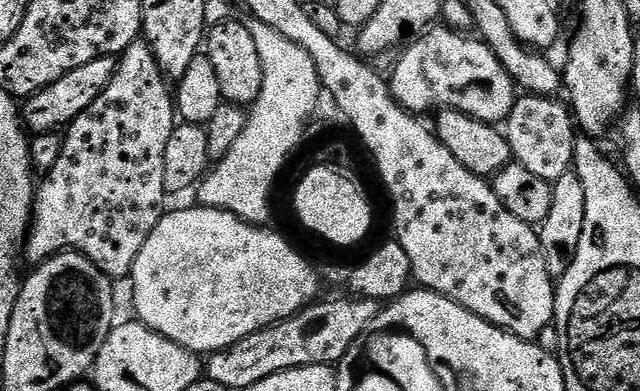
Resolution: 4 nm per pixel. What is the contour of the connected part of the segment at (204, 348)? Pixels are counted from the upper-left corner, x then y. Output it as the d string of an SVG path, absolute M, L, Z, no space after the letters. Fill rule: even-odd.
M178 209L156 223L148 243L140 247L132 274L137 320L152 331L199 355L226 349L245 336L296 316L318 296L320 273L282 233L242 221L223 209Z

